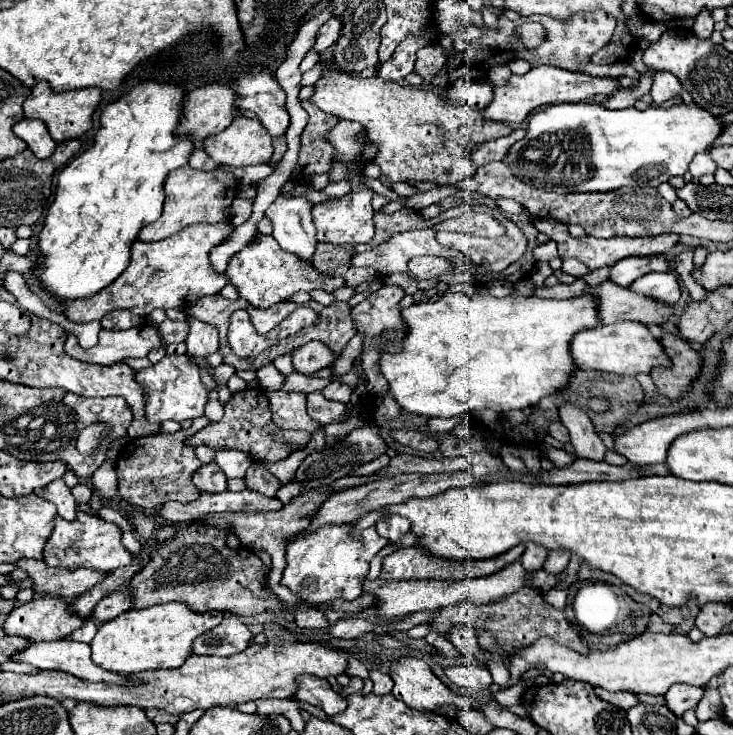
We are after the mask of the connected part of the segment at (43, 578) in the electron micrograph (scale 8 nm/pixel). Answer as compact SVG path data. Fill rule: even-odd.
M20 559L16 561L16 567L22 569L32 579L30 589L34 591L36 597L50 595L50 597L70 599L90 589L94 583L102 581L102 577L106 575L92 569L76 569L76 571L54 569L54 567L46 567L46 563L38 559Z

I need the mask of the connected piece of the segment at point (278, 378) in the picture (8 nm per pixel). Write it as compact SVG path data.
M266 365L266 367L258 369L256 371L256 377L264 385L264 389L268 389L268 391L278 391L280 385L284 383L284 377L276 371L274 365Z

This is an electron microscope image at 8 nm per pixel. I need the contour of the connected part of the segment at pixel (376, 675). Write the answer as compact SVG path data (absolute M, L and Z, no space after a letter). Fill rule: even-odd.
M370 671L370 679L374 683L374 687L372 687L372 693L374 695L386 695L386 693L392 691L392 679L386 673Z

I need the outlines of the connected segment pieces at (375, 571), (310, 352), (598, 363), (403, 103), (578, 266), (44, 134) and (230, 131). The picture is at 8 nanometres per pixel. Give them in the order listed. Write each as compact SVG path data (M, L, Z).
M386 545L386 547L384 547L384 549L382 549L382 551L380 551L380 553L378 553L374 559L372 559L372 567L370 567L370 573L366 575L366 579L368 579L368 581L374 581L374 579L380 575L380 569L382 569L382 559L384 559L386 555L394 553L396 549L398 549L398 545L396 545L394 549L388 549L388 545Z
M310 341L292 353L294 371L306 377L312 377L316 371L332 365L334 361L334 353L330 353L330 349L326 349L326 345L322 345L320 341Z
M618 321L612 325L596 325L592 329L582 329L572 337L570 353L578 369L596 369L616 375L650 373L650 369L656 365L668 365L666 353L658 339L648 331L646 325L638 321Z
M330 57L320 59L322 75L314 85L310 103L340 119L364 123L368 141L378 145L374 163L392 183L398 181L432 181L436 185L464 181L474 175L474 165L466 149L478 141L510 135L506 123L486 121L480 111L466 105L448 105L440 95L424 89L404 87L380 77L356 77L336 71Z
M575 258L563 260L563 272L575 278L580 278L590 272L590 269Z
M22 119L12 127L12 131L20 139L24 139L28 143L28 149L36 157L46 159L46 157L50 157L54 153L56 143L52 141L52 137L50 137L50 133L48 133L48 129L46 129L46 125L42 121L38 121L38 119Z
M236 117L222 133L204 139L202 147L218 165L246 167L268 163L272 155L272 141L258 119Z

